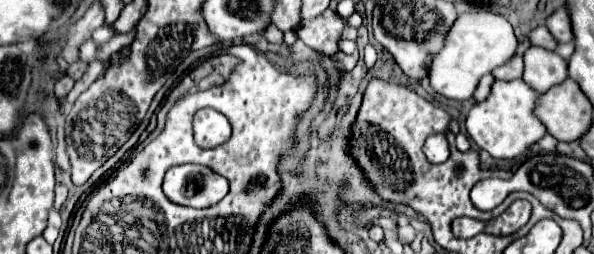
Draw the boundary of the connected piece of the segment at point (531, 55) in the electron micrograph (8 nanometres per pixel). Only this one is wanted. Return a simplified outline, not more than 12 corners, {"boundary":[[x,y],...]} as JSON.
{"boundary":[[524,51],[522,81],[536,93],[568,77],[554,51]]}

